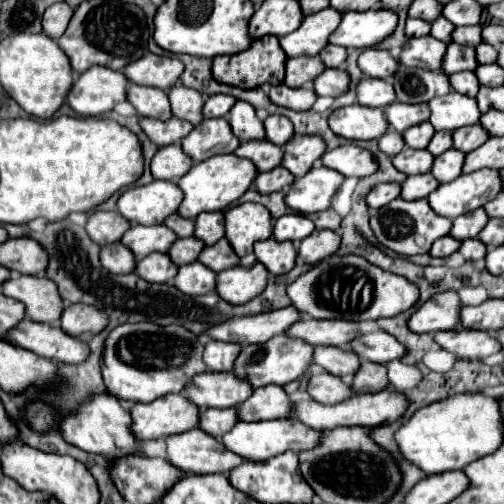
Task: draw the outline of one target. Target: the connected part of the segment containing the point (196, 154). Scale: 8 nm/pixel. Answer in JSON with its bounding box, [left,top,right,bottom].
[182,118,240,162]

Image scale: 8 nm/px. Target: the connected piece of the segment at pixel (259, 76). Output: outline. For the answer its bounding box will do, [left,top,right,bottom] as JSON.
[212,36,288,88]

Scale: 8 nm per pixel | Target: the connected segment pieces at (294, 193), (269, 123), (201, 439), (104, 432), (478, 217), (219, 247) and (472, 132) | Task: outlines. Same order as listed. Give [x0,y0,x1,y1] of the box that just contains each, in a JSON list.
[[286,166,346,214],[264,116,294,146],[166,428,244,474],[58,394,142,460],[450,208,488,240],[198,238,242,272],[454,124,490,154]]

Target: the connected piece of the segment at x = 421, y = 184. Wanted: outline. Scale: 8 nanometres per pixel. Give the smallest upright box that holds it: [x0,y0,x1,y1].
[402,174,440,200]

